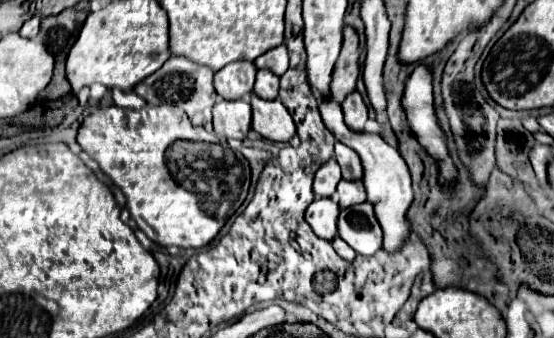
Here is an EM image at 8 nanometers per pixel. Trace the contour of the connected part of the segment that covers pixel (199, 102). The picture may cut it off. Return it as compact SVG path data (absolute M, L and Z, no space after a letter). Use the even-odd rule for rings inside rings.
M171 57L167 59L167 63L155 71L153 75L149 75L147 79L143 79L135 89L133 89L139 97L143 97L149 105L165 105L165 103L173 103L177 107L181 107L189 117L193 117L193 113L209 109L215 105L215 87L213 87L213 71L209 67L197 65L193 61L189 61L187 57Z

